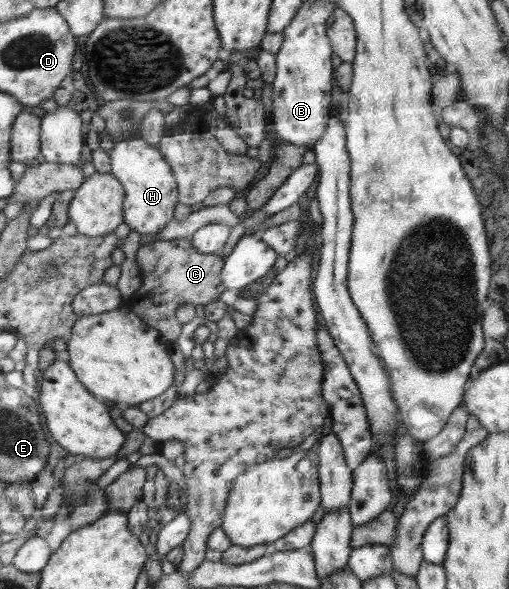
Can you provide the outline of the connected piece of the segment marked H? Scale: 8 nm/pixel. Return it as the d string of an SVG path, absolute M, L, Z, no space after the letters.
M140 138L122 140L114 143L110 156L110 173L126 187L126 222L129 229L140 236L154 236L166 229L167 222L174 219L178 204L178 182L171 170L170 163L158 146L151 145Z

